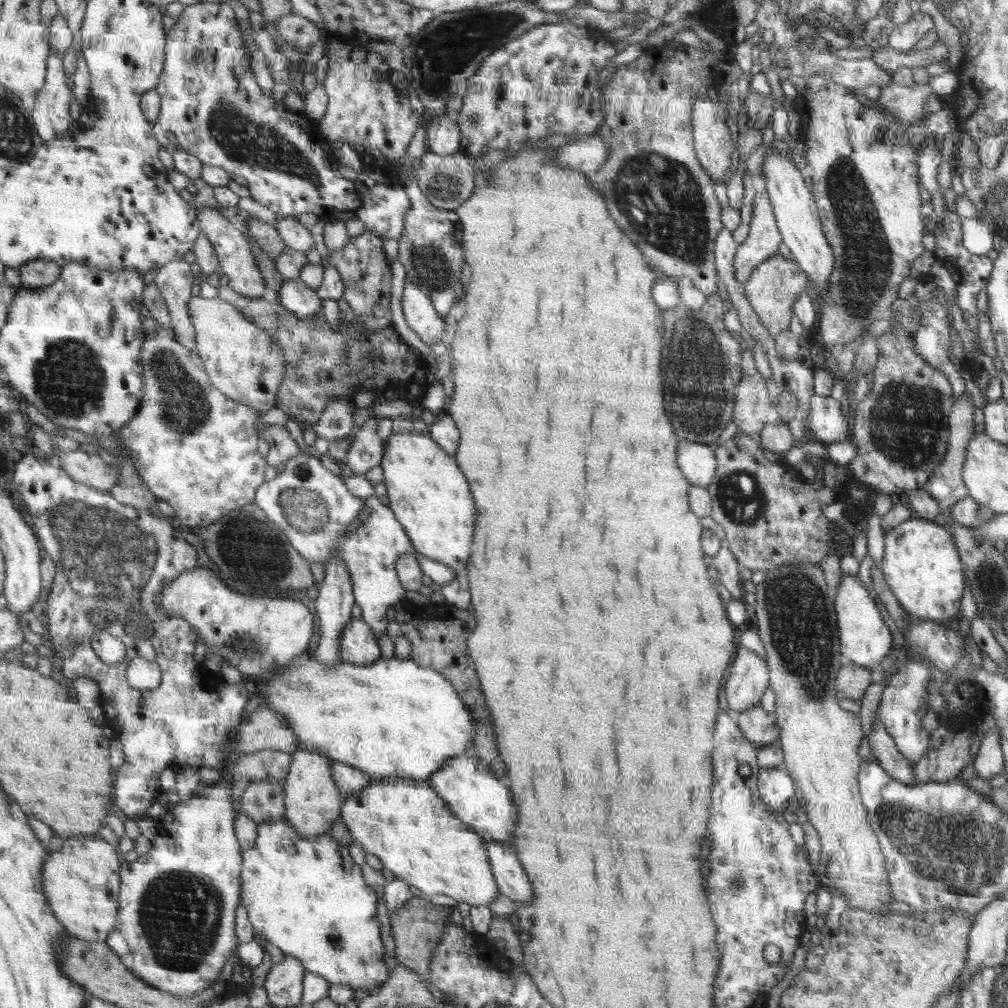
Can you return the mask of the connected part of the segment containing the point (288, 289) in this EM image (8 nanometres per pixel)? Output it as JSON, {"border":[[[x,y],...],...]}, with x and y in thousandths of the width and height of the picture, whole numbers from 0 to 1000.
{"border":[[[284,277],[276,287],[275,300],[297,314],[305,314],[319,309],[319,298],[310,285],[300,277]]]}

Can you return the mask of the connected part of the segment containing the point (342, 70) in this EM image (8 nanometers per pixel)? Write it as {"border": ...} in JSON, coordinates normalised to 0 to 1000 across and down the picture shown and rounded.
{"border":[[[333,62],[333,63],[325,64],[325,68],[323,71],[323,79],[320,83],[320,87],[322,88],[322,93],[324,94],[324,108],[321,112],[321,116],[315,122],[319,125],[319,129],[321,130],[323,137],[327,136],[327,139],[338,139],[341,142],[348,143],[351,148],[353,148],[356,153],[359,155],[359,159],[361,160],[362,156],[371,155],[377,157],[387,157],[387,159],[395,159],[397,155],[401,155],[403,153],[403,147],[405,147],[405,143],[407,143],[407,139],[411,137],[411,133],[413,133],[413,129],[415,127],[419,127],[422,129],[423,126],[421,125],[421,121],[423,121],[423,113],[413,113],[411,109],[409,109],[409,103],[405,101],[405,97],[401,95],[401,93],[397,93],[387,81],[385,81],[385,75],[381,71],[375,71],[374,67],[370,67],[365,63],[354,63],[352,62]]]}

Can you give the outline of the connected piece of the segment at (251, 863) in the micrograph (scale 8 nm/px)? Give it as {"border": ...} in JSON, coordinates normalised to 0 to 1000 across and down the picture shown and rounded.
{"border":[[[283,813],[255,818],[253,838],[246,843],[241,841],[240,844],[240,863],[238,869],[240,875],[239,894],[244,899],[243,903],[245,904],[251,925],[258,928],[265,935],[272,937],[272,938],[276,938],[282,946],[290,946],[290,948],[299,951],[305,964],[319,968],[328,976],[339,975],[347,977],[351,982],[364,980],[367,986],[373,984],[385,972],[385,964],[383,964],[381,954],[379,954],[381,944],[379,944],[379,935],[377,935],[377,929],[375,929],[377,927],[375,925],[375,915],[369,913],[369,911],[373,911],[373,887],[371,887],[371,880],[367,880],[365,876],[361,875],[362,871],[359,871],[357,858],[351,857],[349,851],[345,849],[345,845],[339,843],[339,839],[326,827],[304,832]]]}

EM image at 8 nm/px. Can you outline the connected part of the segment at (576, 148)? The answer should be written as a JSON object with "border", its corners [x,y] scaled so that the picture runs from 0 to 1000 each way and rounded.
{"border":[[[579,134],[565,143],[557,145],[554,148],[552,162],[556,162],[560,168],[577,170],[583,177],[589,173],[603,155],[603,142],[597,134]]]}

